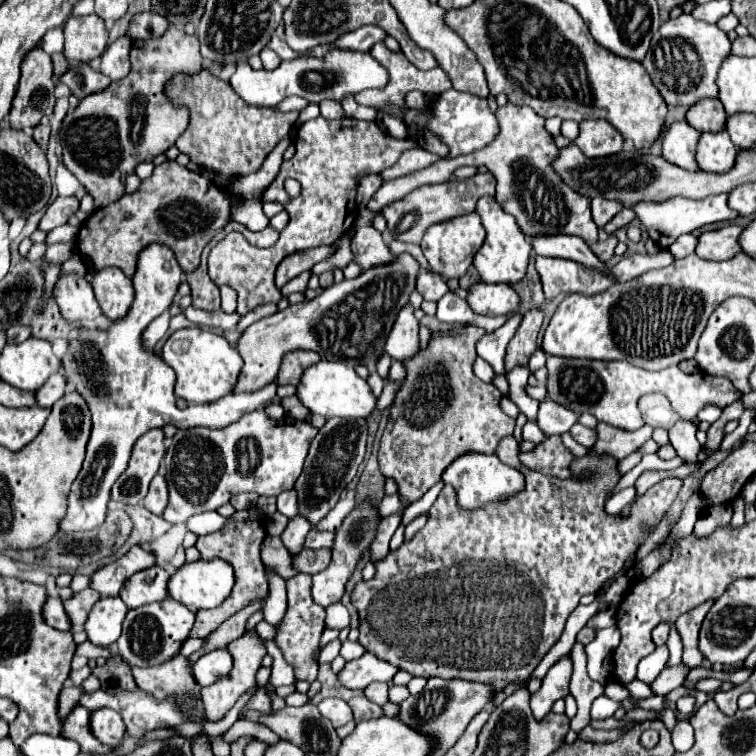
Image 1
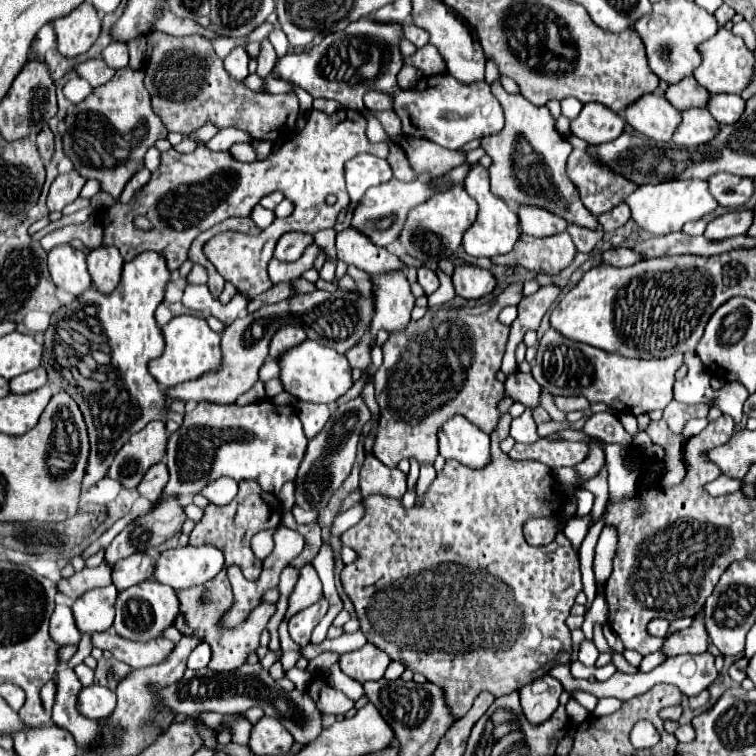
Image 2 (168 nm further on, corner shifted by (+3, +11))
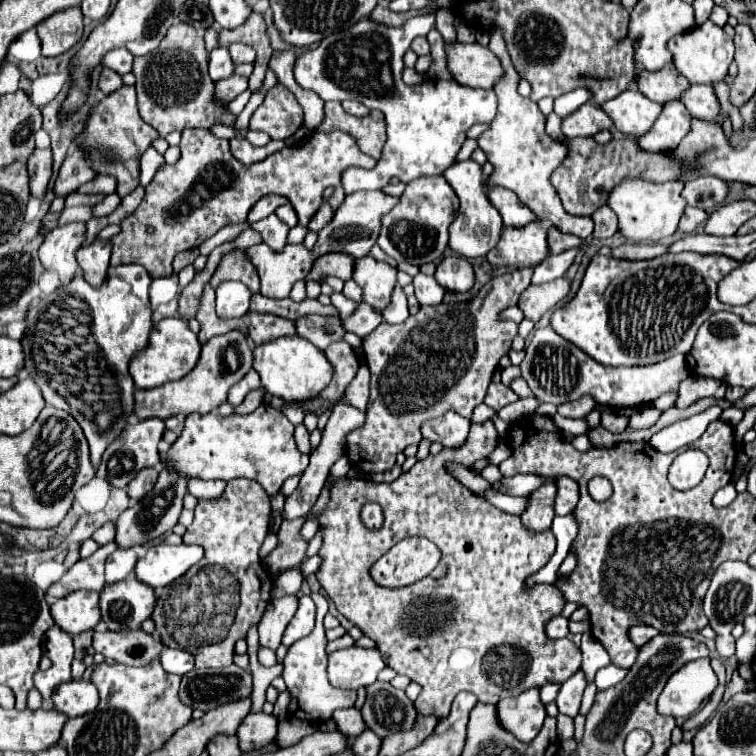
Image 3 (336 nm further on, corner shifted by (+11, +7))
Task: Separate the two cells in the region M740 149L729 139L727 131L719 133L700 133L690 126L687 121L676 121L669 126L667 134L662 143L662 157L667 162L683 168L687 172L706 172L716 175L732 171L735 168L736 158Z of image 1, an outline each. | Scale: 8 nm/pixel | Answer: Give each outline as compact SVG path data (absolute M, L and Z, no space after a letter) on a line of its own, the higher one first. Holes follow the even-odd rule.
M676 121L669 126L662 143L662 157L687 172L698 172L696 149L701 133L687 121Z
M727 131L701 133L696 160L701 170L719 175L735 168L740 151L729 139Z

